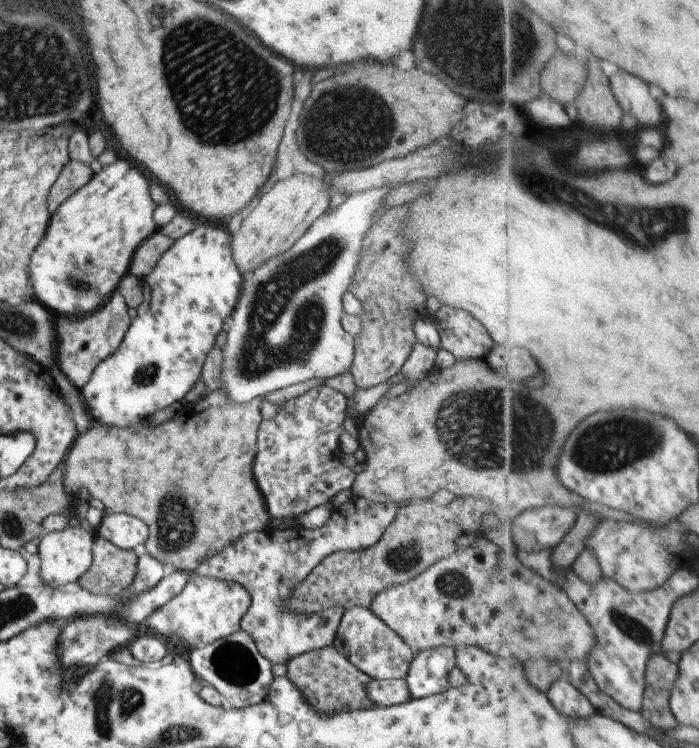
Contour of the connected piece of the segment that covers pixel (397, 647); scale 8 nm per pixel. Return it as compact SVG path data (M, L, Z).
M360 606L345 610L333 646L370 679L405 681L416 654L394 630L372 613L370 607Z

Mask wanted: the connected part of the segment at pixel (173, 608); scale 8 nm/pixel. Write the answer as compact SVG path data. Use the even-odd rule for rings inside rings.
M193 572L182 592L151 613L145 622L152 632L170 640L176 638L194 650L238 631L250 606L251 594L243 585L199 576Z

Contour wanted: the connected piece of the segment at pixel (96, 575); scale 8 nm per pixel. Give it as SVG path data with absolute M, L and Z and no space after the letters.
M95 535L92 565L78 583L92 595L120 595L135 580L137 560L132 549L117 548L112 542Z

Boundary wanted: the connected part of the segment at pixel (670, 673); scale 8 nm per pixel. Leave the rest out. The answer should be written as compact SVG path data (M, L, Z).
M657 653L647 669L646 698L640 712L659 730L664 732L676 729L680 722L671 708L673 691L678 683L681 667L666 653Z

